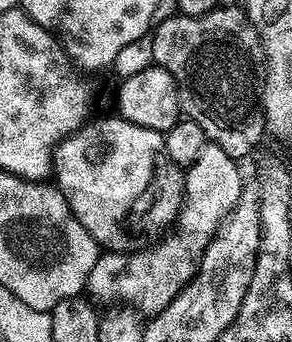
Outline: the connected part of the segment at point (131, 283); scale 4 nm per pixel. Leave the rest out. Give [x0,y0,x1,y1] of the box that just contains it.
[88,143,242,315]

